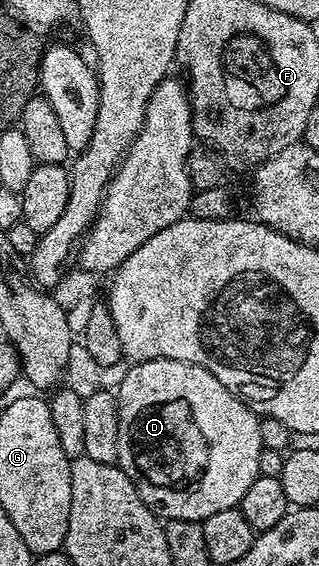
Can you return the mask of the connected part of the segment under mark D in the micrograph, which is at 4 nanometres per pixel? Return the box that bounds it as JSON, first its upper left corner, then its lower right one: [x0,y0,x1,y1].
[118,359,264,522]

